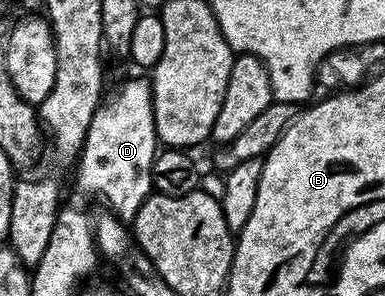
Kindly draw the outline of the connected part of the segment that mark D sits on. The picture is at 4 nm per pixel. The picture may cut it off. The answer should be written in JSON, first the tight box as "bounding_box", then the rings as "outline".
{"bounding_box":[76,77,158,219],"outline":[[[140,77],[128,81],[112,98],[101,100],[94,119],[90,119],[90,131],[80,150],[76,169],[76,185],[84,193],[101,193],[109,201],[111,212],[121,219],[132,219],[143,201],[153,192],[152,164],[158,152],[158,138],[154,127],[152,106],[152,82]]]}

